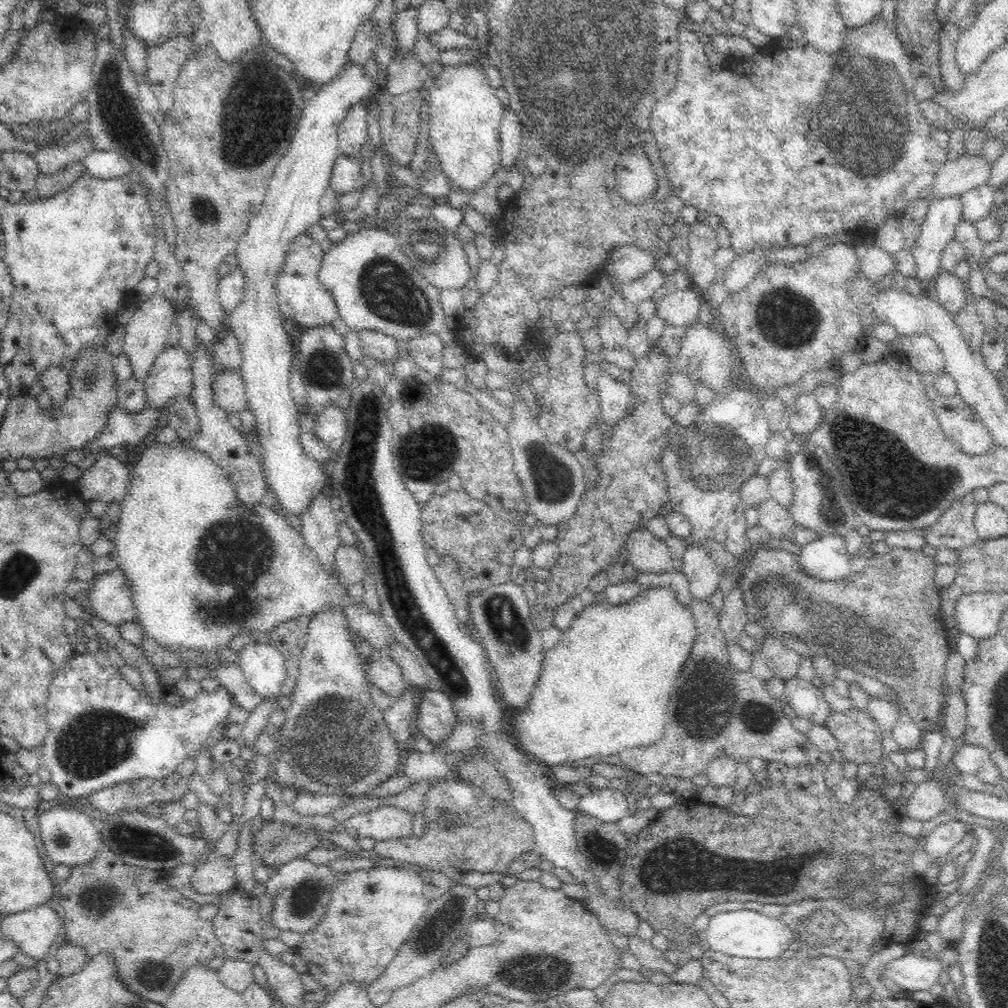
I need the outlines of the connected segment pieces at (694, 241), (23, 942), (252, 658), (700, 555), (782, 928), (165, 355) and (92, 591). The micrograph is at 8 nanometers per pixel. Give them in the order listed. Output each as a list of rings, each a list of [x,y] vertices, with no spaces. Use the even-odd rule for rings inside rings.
[[[708,222],[691,226],[689,236],[688,273],[692,275],[692,286],[699,291],[708,289],[720,274],[715,266],[715,255],[718,247],[716,231]]]
[[[51,902],[4,916],[1,929],[6,938],[15,941],[22,954],[38,960],[48,957],[54,940],[62,937],[64,931],[61,915]]]
[[[253,641],[239,652],[239,667],[252,690],[262,700],[278,702],[287,672],[282,653],[272,644]]]
[[[702,545],[687,546],[681,572],[689,582],[692,599],[710,603],[710,598],[716,594],[720,584],[718,569],[717,562]]]
[[[736,910],[736,912],[724,912],[712,918],[710,926],[702,935],[704,947],[710,951],[725,954],[729,957],[743,959],[770,960],[781,956],[784,950],[788,950],[792,940],[792,929],[782,924],[780,920],[772,920],[760,912],[754,910]]]
[[[172,342],[156,357],[143,380],[148,409],[166,409],[175,398],[190,398],[193,366],[179,343]],[[174,343],[174,345],[173,345]]]
[[[122,570],[94,576],[87,594],[91,611],[106,624],[118,628],[134,621],[132,591]]]

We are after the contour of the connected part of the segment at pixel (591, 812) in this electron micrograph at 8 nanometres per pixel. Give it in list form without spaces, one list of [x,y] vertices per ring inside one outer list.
[[[598,790],[580,797],[577,811],[601,824],[617,824],[629,814],[627,795],[618,790]]]

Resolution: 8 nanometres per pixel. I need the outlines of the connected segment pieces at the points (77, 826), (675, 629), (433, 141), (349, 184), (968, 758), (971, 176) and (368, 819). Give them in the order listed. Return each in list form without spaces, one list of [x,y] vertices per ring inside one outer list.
[[[56,808],[40,814],[38,827],[39,843],[44,844],[44,850],[54,865],[78,866],[92,862],[100,848],[104,847],[100,833],[90,824],[91,814],[82,814],[80,810]]]
[[[665,587],[650,588],[650,590],[644,588],[639,597],[618,606],[604,600],[595,601],[593,604],[584,607],[582,612],[572,621],[570,628],[561,634],[561,638],[555,647],[549,651],[544,651],[538,680],[536,680],[534,690],[532,690],[532,696],[526,702],[526,706],[515,711],[515,723],[508,725],[512,740],[529,758],[536,759],[544,766],[546,771],[556,766],[574,767],[575,764],[580,764],[580,762],[590,764],[601,758],[619,756],[624,750],[640,749],[656,744],[665,734],[667,716],[664,708],[668,706],[670,694],[672,694],[674,684],[676,684],[674,680],[678,678],[678,674],[680,674],[680,670],[682,670],[682,666],[688,658],[696,633],[696,625],[694,625],[690,610],[678,603],[672,590]]]
[[[446,65],[429,89],[429,142],[438,166],[457,190],[482,188],[501,166],[500,127],[504,108],[481,68]]]
[[[339,155],[333,166],[329,187],[338,196],[364,188],[360,163],[355,157]]]
[[[962,745],[952,761],[960,773],[974,775],[986,785],[1000,786],[1000,770],[986,749],[977,745]]]
[[[963,152],[956,160],[948,160],[940,167],[932,182],[927,200],[960,198],[969,190],[986,183],[990,174],[988,163],[982,157],[968,157]]]
[[[380,808],[368,814],[350,818],[345,824],[346,833],[354,840],[361,838],[388,839],[410,838],[413,833],[414,815],[400,808]]]

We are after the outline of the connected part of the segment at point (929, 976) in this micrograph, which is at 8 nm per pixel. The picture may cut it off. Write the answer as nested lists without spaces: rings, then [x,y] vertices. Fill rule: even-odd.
[[[911,953],[889,962],[881,974],[887,983],[894,982],[907,992],[937,991],[940,974],[947,970],[946,964],[938,958],[924,959],[918,953]]]

